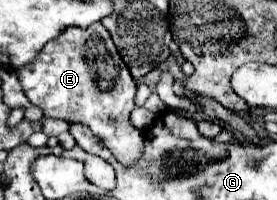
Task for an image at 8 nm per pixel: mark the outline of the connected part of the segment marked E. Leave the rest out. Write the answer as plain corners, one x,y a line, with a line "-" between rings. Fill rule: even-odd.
102,24
62,30
58,38
44,46
36,62
26,66
24,72
20,68
18,80
28,100
42,108
44,116
86,124
124,166
134,166
142,158
144,136
132,130
132,126
124,126
124,118
128,118
134,108
136,82
-
116,118
120,118
120,122
116,122

